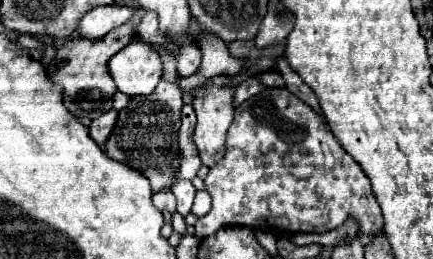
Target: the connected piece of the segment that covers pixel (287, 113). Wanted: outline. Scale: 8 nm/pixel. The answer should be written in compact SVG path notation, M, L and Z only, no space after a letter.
M268 87L240 103L228 129L224 149L224 159L210 167L210 173L204 179L206 191L212 197L212 209L204 217L198 217L194 225L194 235L198 239L204 239L216 229L230 225L252 229L286 229L292 233L324 233L340 227L348 217L354 217L360 225L360 233L368 237L376 235L384 225L380 205L372 195L370 181L362 167L356 165L356 161L342 149L328 125L322 123L322 117L306 107L304 101L298 101L298 97L294 97L288 89Z

